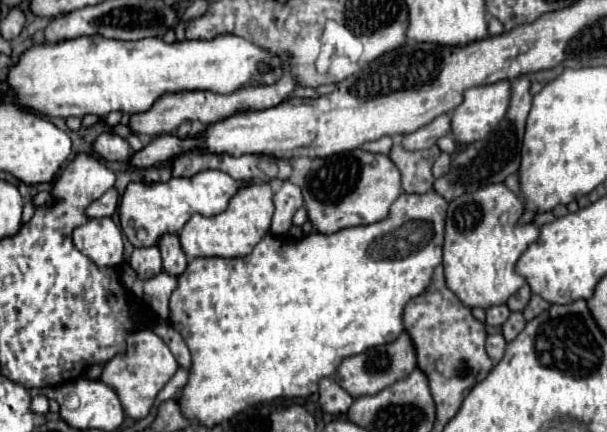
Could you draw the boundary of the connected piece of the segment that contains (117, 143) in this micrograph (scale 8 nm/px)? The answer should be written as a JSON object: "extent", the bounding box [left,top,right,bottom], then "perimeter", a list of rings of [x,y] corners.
{"extent":[93,133,131,161],"perimeter":[[[101,133],[93,141],[93,151],[107,161],[127,161],[127,157],[131,155],[129,145],[119,135],[113,133]]]}

